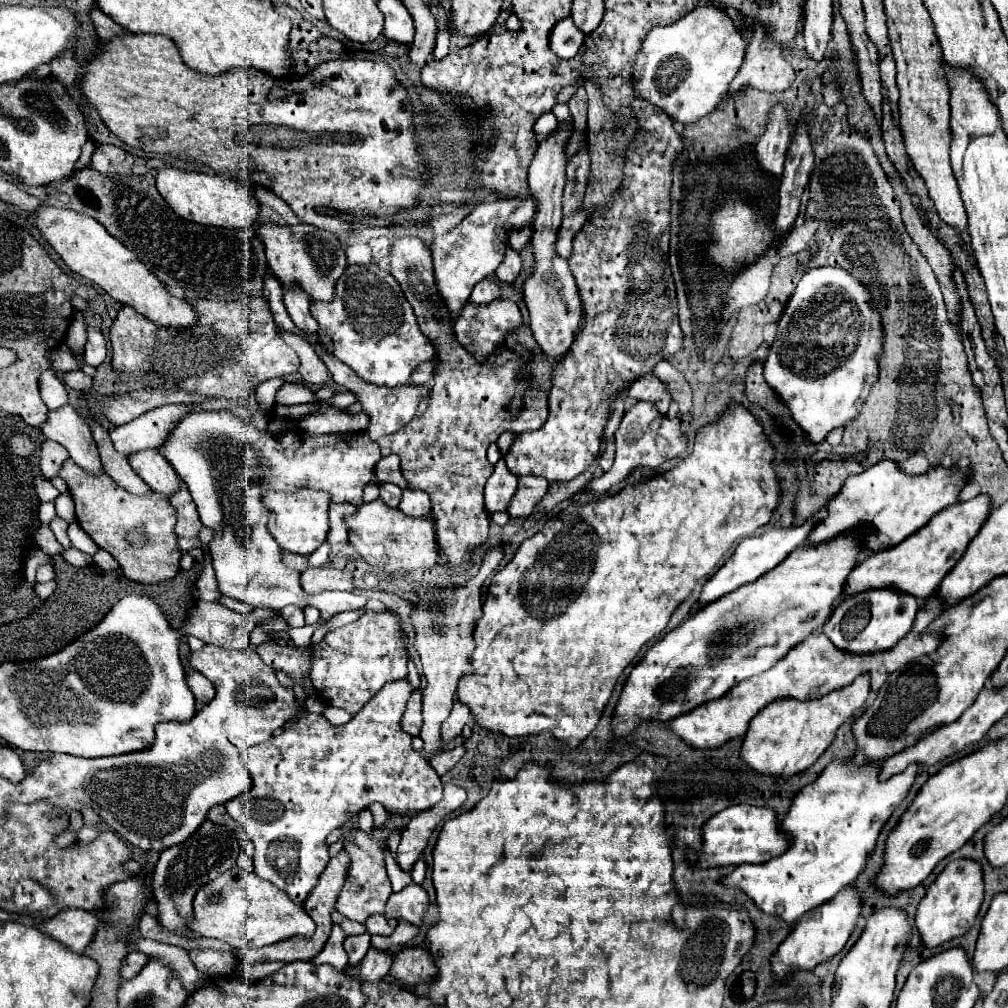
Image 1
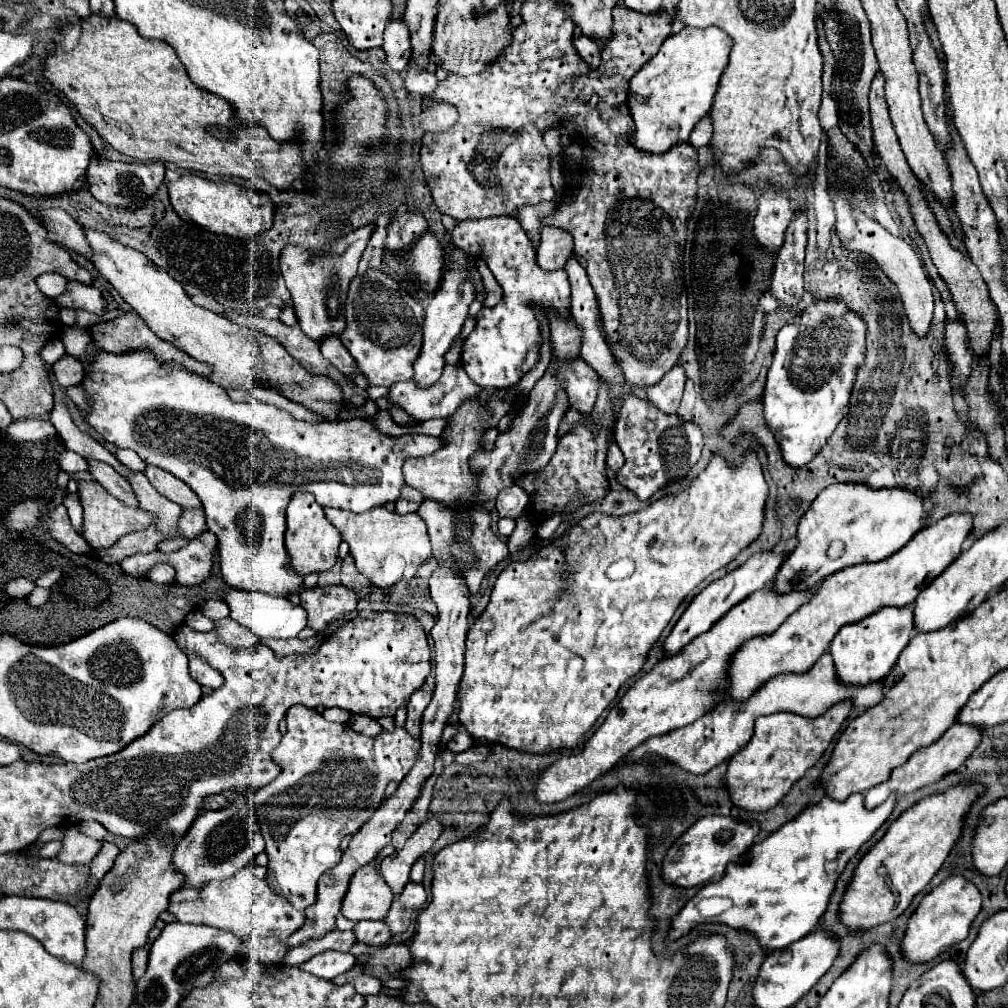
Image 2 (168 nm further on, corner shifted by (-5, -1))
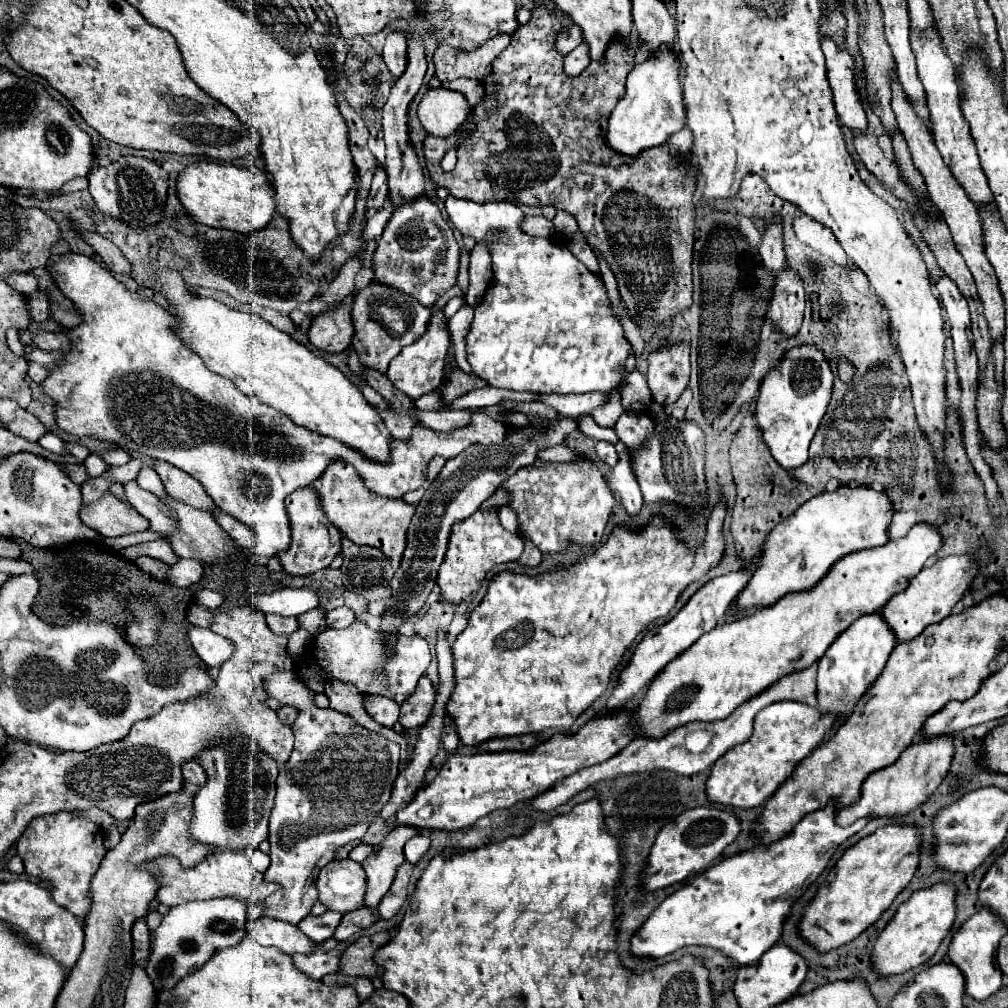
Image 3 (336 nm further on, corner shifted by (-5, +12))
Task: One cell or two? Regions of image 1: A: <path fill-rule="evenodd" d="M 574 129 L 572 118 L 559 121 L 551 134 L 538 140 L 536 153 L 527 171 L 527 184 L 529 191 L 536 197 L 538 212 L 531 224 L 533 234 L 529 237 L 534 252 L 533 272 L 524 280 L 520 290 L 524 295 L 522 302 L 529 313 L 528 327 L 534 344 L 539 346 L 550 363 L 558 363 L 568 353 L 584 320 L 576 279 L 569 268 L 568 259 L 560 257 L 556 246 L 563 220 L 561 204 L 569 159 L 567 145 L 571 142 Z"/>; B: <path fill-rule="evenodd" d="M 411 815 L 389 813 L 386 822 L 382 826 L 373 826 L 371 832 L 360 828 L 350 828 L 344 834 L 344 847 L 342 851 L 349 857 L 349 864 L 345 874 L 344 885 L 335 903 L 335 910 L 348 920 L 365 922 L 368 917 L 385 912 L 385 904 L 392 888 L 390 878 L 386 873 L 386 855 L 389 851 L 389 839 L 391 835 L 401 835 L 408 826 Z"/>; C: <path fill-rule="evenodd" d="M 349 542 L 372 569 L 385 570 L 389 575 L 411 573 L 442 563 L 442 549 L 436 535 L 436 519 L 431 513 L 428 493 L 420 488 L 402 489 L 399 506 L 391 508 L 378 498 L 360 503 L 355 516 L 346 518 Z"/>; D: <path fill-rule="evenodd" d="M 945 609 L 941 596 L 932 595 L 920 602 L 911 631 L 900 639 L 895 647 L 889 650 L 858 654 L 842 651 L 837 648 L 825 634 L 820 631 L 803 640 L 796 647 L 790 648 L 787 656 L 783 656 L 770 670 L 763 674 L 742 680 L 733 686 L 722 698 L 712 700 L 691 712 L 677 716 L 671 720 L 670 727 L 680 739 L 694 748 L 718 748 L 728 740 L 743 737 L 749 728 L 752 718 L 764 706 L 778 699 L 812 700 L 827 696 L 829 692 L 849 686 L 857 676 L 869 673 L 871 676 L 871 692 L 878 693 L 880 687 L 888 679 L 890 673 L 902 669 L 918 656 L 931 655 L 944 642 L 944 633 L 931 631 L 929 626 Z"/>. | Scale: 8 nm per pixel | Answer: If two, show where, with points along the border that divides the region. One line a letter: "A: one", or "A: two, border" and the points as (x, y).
A: one
B: one
C: two, border (397, 507), (411, 515), (430, 513)
D: one

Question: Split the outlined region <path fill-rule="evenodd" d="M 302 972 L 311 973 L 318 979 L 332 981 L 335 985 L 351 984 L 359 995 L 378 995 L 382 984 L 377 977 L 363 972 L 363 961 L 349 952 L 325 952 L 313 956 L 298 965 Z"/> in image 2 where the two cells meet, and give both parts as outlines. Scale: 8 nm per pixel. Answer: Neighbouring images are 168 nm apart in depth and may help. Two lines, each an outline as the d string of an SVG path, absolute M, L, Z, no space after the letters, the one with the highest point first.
M325 952L313 956L308 961L300 962L298 969L311 973L318 979L332 981L334 977L341 976L342 973L353 969L357 962L359 959L349 952Z
M359 960L355 967L349 972L342 973L341 976L334 977L332 982L335 985L351 984L359 995L365 996L378 995L381 992L382 984L377 977L368 976L363 972L363 961Z

